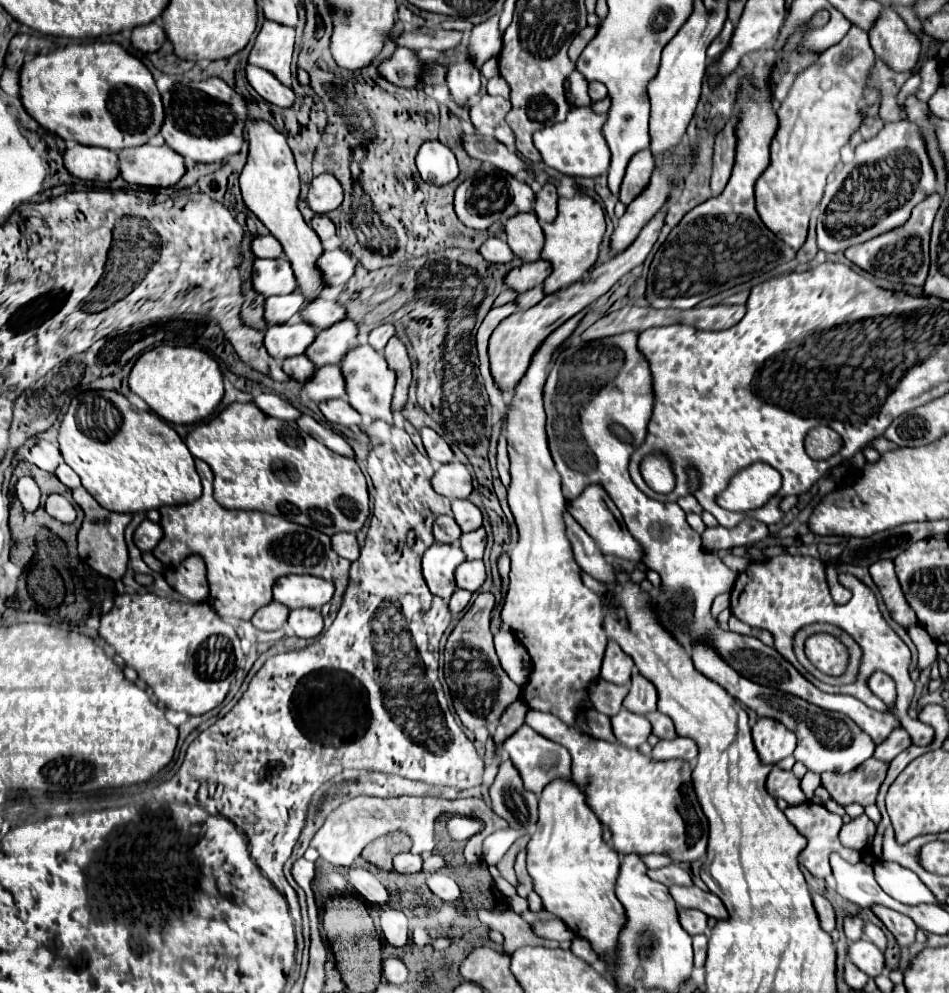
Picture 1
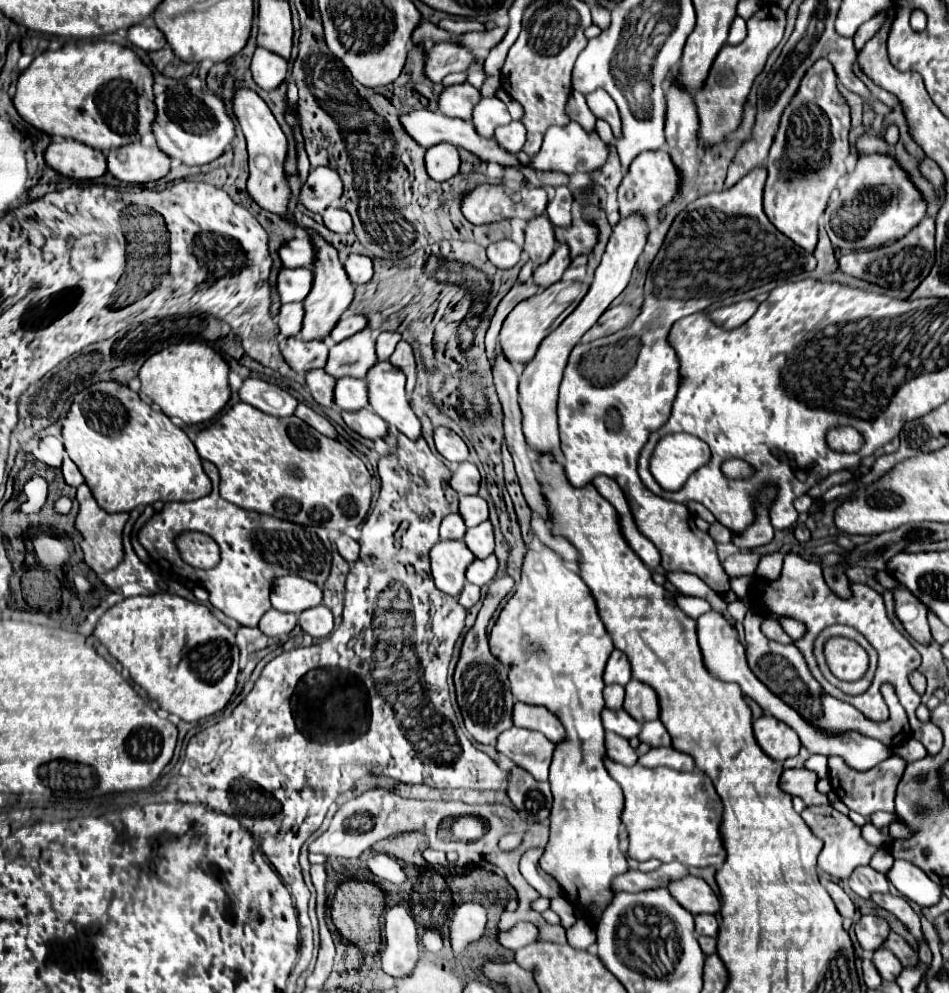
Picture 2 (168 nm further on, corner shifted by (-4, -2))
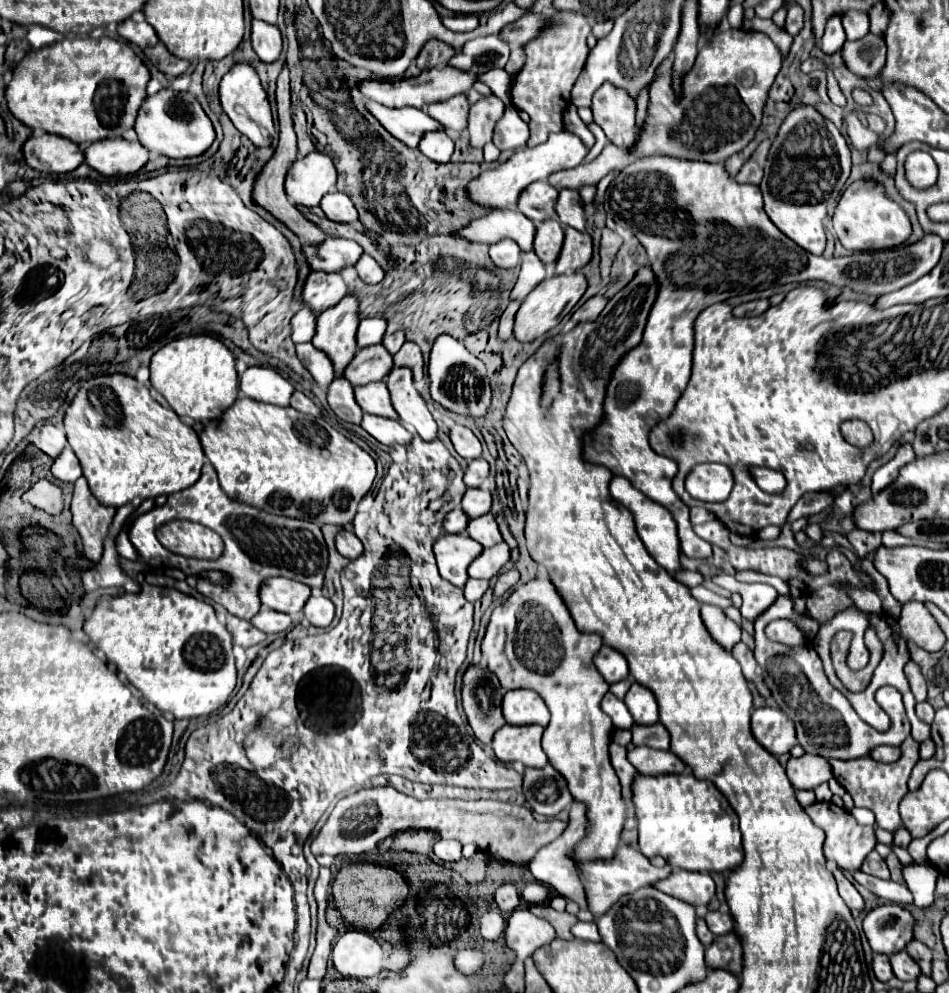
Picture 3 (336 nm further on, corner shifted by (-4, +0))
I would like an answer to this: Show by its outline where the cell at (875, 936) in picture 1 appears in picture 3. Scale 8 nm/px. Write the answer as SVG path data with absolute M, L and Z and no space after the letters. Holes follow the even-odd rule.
M911 941L907 945L907 951L915 957L915 961L921 965L923 969L923 975L931 975L931 967L933 967L933 951L923 945L921 941Z

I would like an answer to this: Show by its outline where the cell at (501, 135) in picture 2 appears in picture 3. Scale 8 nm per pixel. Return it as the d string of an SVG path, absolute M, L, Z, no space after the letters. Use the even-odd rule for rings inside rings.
M515 107L505 109L503 117L495 125L495 135L493 143L497 149L521 149L525 147L529 139L529 127L527 123L519 117L519 111Z

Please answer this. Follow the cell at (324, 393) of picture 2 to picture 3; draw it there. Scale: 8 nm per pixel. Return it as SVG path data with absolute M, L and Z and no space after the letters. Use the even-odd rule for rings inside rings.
M335 377L335 381L329 385L327 401L339 419L343 419L347 423L355 423L355 425L359 425L359 421L363 419L363 411L361 411L359 403L355 401L353 385L347 379Z

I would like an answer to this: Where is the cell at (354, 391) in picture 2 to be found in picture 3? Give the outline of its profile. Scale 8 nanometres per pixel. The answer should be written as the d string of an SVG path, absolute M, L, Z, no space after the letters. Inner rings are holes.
M383 381L365 385L365 387L355 387L355 399L365 413L399 419L399 415L395 413L393 405L391 405L391 395L387 389L387 383L383 383Z

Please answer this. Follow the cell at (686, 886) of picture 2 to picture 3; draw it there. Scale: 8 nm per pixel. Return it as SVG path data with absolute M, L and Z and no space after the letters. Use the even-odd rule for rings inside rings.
M685 869L673 871L671 877L657 881L653 887L671 897L677 897L693 907L709 905L711 897L715 895L715 883L711 879L711 875L697 873L697 871L685 871Z

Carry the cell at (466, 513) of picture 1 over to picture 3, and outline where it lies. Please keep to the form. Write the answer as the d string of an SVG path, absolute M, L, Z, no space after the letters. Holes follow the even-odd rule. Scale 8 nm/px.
M467 489L463 495L463 511L473 519L491 509L491 491L487 489Z

